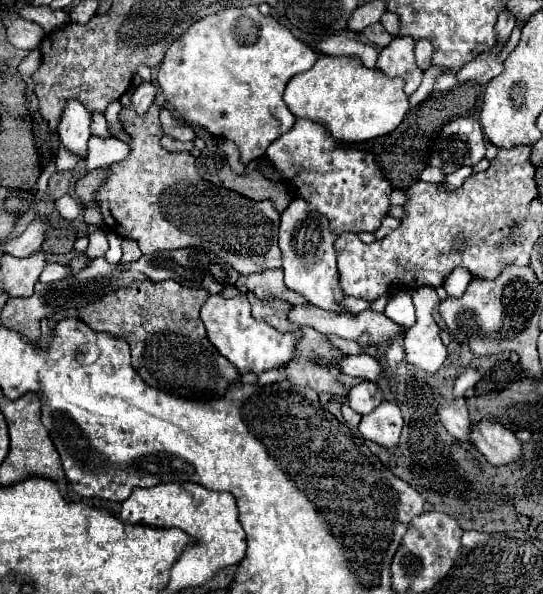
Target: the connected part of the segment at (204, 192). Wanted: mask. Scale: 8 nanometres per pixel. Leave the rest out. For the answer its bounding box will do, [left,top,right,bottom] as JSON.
[97,104,281,276]

